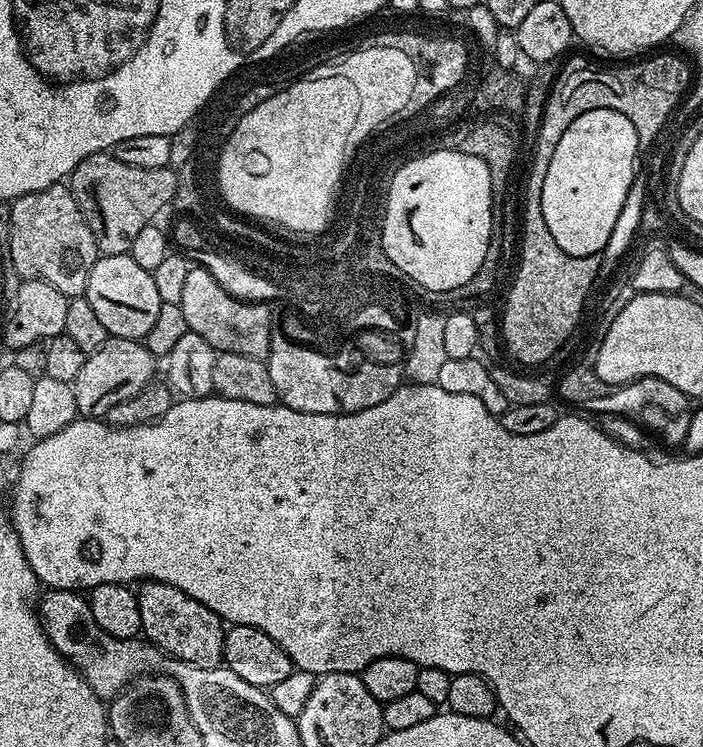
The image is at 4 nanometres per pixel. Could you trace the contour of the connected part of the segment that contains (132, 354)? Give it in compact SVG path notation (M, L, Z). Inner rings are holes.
M109 336L108 341L96 352L89 352L78 370L78 378L71 382L74 402L78 402L78 413L84 418L104 418L118 402L134 398L147 384L153 383L158 372L157 357L150 354L147 343Z

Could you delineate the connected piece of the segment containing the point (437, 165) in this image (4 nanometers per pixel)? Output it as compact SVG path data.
M440 152L440 156L428 156L428 160L408 164L408 168L396 176L396 184L392 184L392 200L388 200L384 244L392 261L420 280L420 290L430 294L434 288L462 286L464 280L472 277L472 272L478 271L480 256L486 255L487 241L488 171L480 160L468 160L468 156L456 156L453 152Z

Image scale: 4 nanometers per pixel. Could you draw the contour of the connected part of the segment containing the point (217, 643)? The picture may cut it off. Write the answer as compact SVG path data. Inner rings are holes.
M145 580L136 592L138 614L142 614L140 631L147 643L156 645L166 656L199 668L221 667L224 658L225 621L214 610L202 606L190 594L182 594L178 586L157 580Z

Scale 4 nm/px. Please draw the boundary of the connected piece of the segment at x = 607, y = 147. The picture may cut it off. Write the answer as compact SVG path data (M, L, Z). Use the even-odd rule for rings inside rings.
M597 106L570 122L570 130L562 134L562 142L558 142L554 158L550 158L546 182L542 182L541 196L542 218L554 234L554 242L558 242L566 254L594 256L603 253L610 238L610 230L614 230L614 222L618 222L618 210L622 210L622 202L626 202L632 179L638 175L636 152L640 151L640 143L630 118L618 110Z

